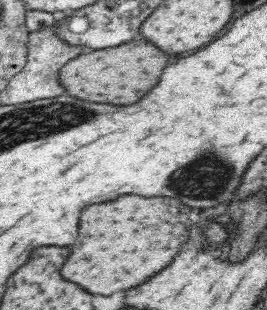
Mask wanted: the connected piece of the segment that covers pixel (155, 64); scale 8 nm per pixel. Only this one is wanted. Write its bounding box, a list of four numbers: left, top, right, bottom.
[62,39,170,105]

